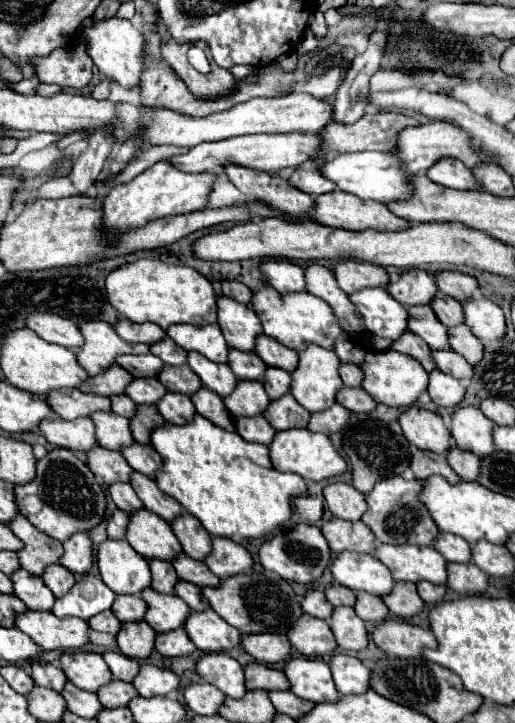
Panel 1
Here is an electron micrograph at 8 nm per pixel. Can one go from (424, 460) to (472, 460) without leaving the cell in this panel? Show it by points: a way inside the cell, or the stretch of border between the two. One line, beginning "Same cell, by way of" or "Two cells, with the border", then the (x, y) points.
Two cells, with the border (445, 454), (446, 459), (448, 460), (448, 465), (450, 465), (450, 467), (452, 467), (452, 469), (459, 475), (459, 478), (461, 478), (461, 480)

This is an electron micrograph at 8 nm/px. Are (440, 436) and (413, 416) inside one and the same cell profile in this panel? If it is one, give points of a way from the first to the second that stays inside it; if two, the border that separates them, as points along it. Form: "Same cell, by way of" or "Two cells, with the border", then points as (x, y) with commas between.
Same cell, by way of (437, 438)

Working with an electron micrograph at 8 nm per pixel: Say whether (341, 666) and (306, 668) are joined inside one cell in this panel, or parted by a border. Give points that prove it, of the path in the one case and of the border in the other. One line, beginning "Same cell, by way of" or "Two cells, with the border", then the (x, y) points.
Two cells, with the border (327, 659), (336, 689), (338, 690), (338, 693), (341, 695)

